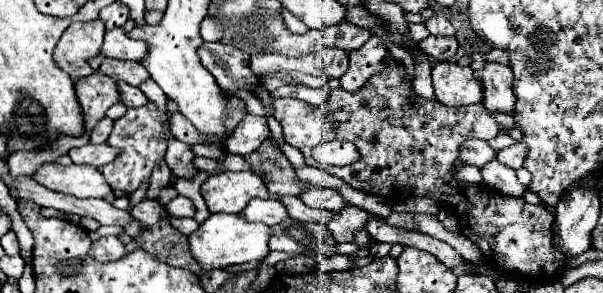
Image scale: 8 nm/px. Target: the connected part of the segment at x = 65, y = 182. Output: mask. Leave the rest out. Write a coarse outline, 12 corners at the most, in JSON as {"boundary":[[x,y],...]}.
{"boundary":[[42,165],[32,179],[80,199],[112,191],[88,165]]}

